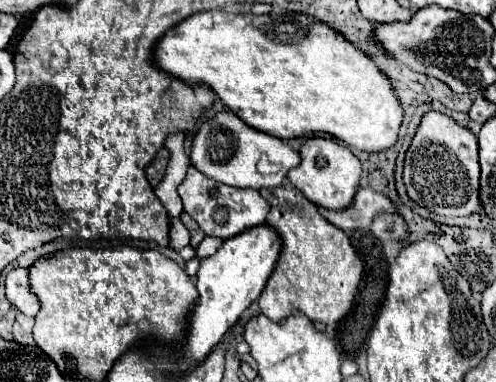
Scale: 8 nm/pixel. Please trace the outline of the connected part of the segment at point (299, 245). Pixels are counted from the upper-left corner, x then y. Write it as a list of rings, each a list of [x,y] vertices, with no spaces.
[[[281,185],[273,189],[261,189],[259,193],[271,205],[265,223],[277,227],[283,237],[277,271],[273,271],[269,287],[265,287],[261,299],[257,301],[261,313],[281,323],[299,311],[311,323],[319,321],[337,329],[341,321],[351,313],[363,277],[363,263],[353,249],[347,233],[325,221],[317,213],[317,207],[309,203],[295,187]]]

